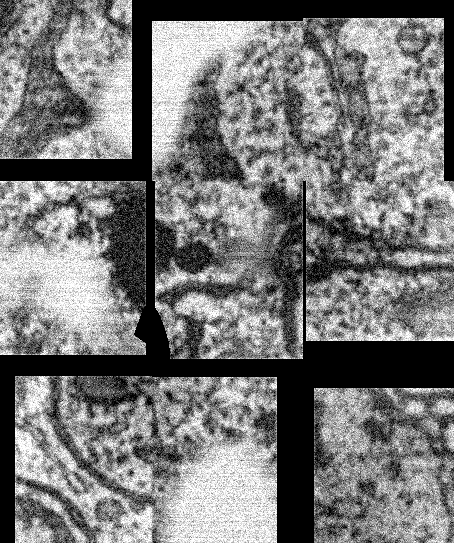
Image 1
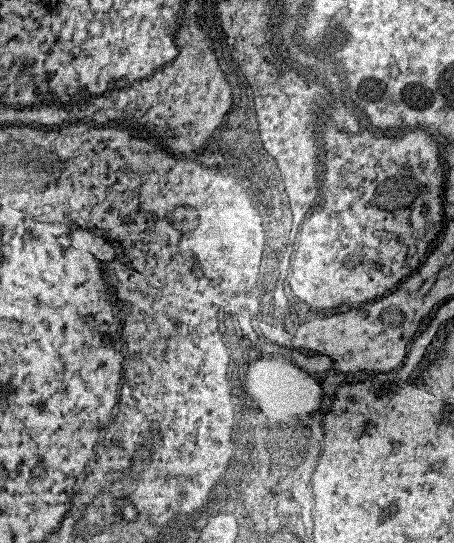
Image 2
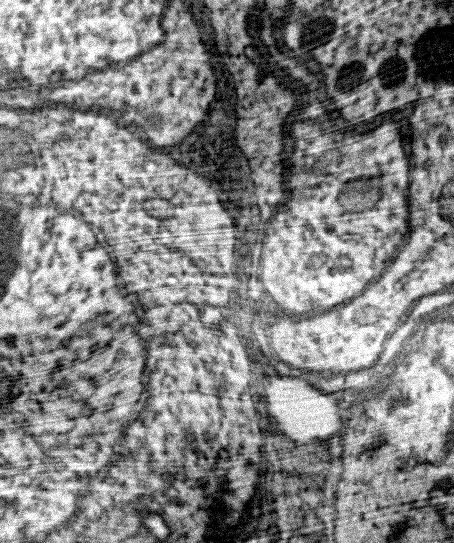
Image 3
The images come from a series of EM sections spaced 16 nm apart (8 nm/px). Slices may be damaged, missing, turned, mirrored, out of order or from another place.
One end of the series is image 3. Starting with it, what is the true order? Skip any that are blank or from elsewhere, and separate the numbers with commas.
3, 2, 1

